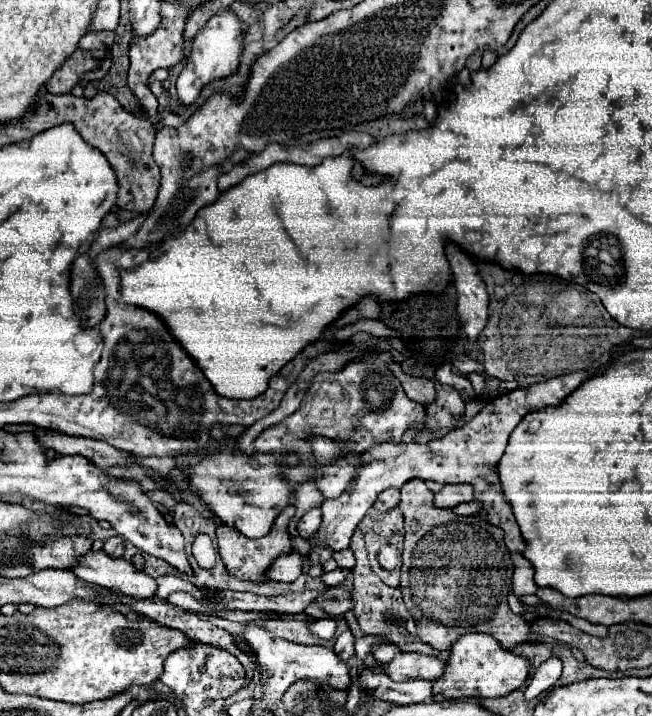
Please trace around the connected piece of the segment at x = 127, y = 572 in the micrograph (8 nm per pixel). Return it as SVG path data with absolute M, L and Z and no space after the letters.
M102 550L88 552L72 572L80 580L114 588L134 598L152 598L156 592L156 582L152 576L138 572L130 562L122 558L106 556Z

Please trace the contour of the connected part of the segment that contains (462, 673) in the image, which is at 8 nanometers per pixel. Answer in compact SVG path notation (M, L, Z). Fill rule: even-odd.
M466 634L454 642L448 662L446 662L444 676L434 680L434 694L442 694L444 698L502 698L502 696L508 696L510 692L518 690L528 680L530 668L532 668L532 664L528 658L516 656L514 652L506 652L504 648L498 648L498 644L492 636Z

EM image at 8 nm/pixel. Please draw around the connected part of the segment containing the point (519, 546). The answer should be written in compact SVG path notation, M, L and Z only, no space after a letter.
M624 344L618 346L608 360L608 364L598 366L594 370L578 370L560 378L552 378L542 384L534 384L528 388L516 388L512 392L506 392L494 400L488 400L488 404L482 408L478 416L474 416L472 422L466 422L462 428L450 430L442 438L434 438L426 444L420 442L388 442L388 444L376 444L370 448L370 452L364 452L364 456L358 460L354 468L354 480L348 484L348 488L338 498L326 498L322 502L322 526L318 534L310 540L312 546L316 544L328 544L332 550L344 550L350 544L350 538L358 526L358 522L364 518L366 510L374 504L376 496L386 488L400 488L404 482L412 478L422 480L434 480L440 484L458 484L468 482L474 486L474 498L484 502L484 510L488 512L486 520L494 526L500 526L506 536L506 546L510 552L524 552L526 540L520 534L520 528L514 526L514 512L510 502L504 498L500 480L498 480L498 460L502 458L508 438L512 430L520 424L520 420L538 408L544 406L558 406L562 404L570 392L574 392L582 382L586 382L592 376L598 376L604 372L614 360L622 358L626 352L632 352L634 346Z

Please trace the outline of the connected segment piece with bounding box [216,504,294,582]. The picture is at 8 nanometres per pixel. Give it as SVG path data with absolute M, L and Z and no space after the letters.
M286 506L286 510L282 510L270 530L270 534L266 534L264 538L258 540L250 540L246 536L242 536L242 532L238 532L236 528L230 528L228 524L222 524L218 520L216 524L216 538L218 538L218 552L220 558L228 570L230 576L238 578L238 580L252 580L252 582L266 582L266 570L270 568L270 564L282 556L282 554L290 554L292 552L292 538L288 534L288 522L294 516L294 506Z

